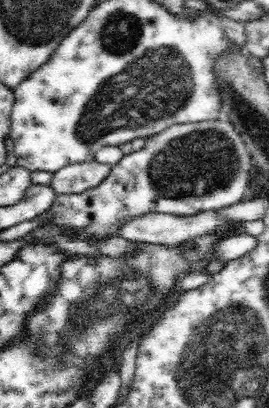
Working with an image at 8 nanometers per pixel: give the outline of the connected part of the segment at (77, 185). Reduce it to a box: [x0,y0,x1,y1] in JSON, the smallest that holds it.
[49,159,112,196]

